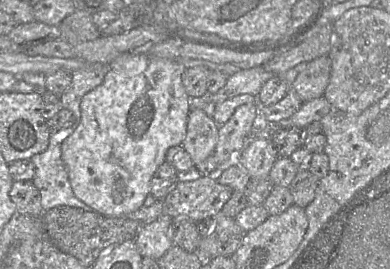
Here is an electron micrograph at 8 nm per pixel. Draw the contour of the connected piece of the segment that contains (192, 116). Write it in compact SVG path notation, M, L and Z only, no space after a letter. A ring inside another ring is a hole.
M195 108L188 115L187 132L182 145L191 156L197 173L205 174L205 160L216 146L219 127L213 117L202 109Z

